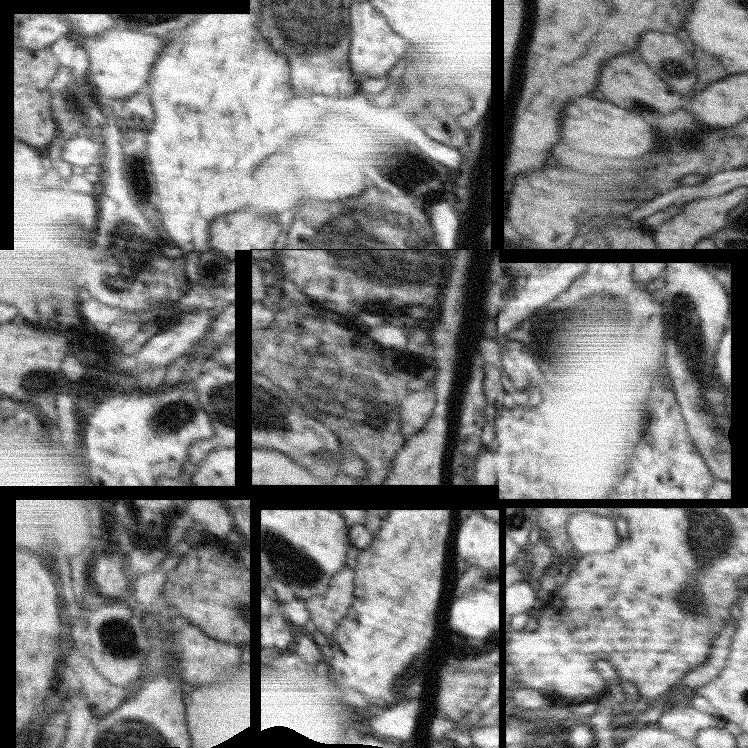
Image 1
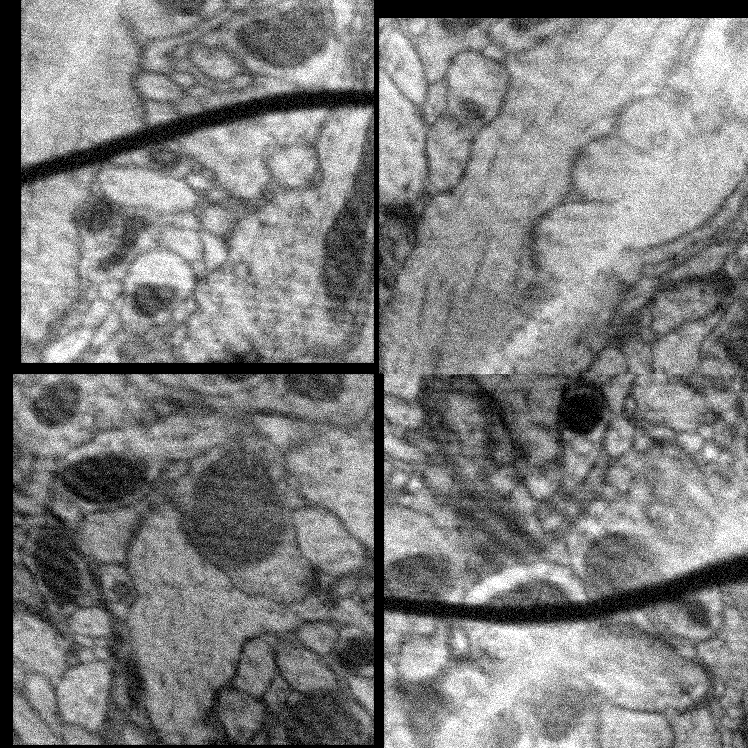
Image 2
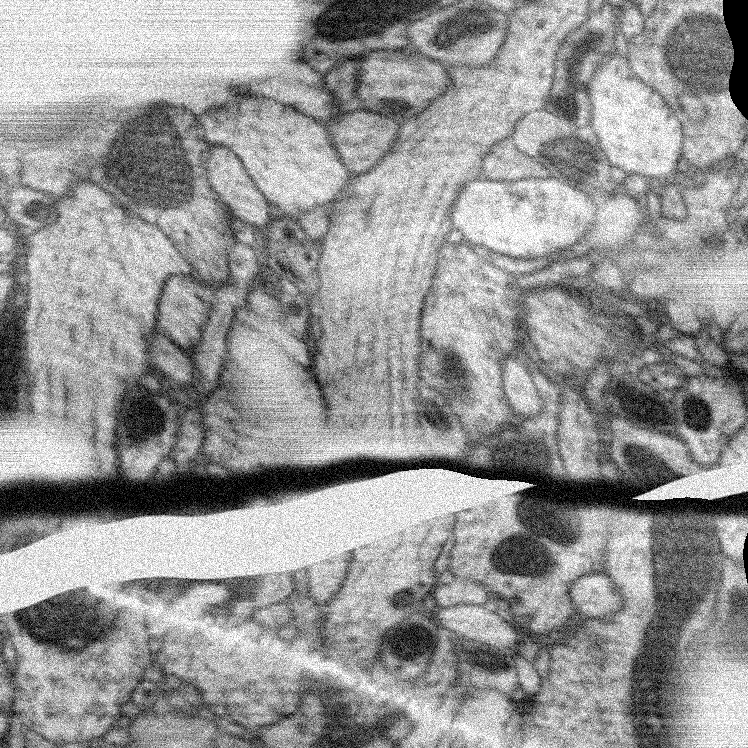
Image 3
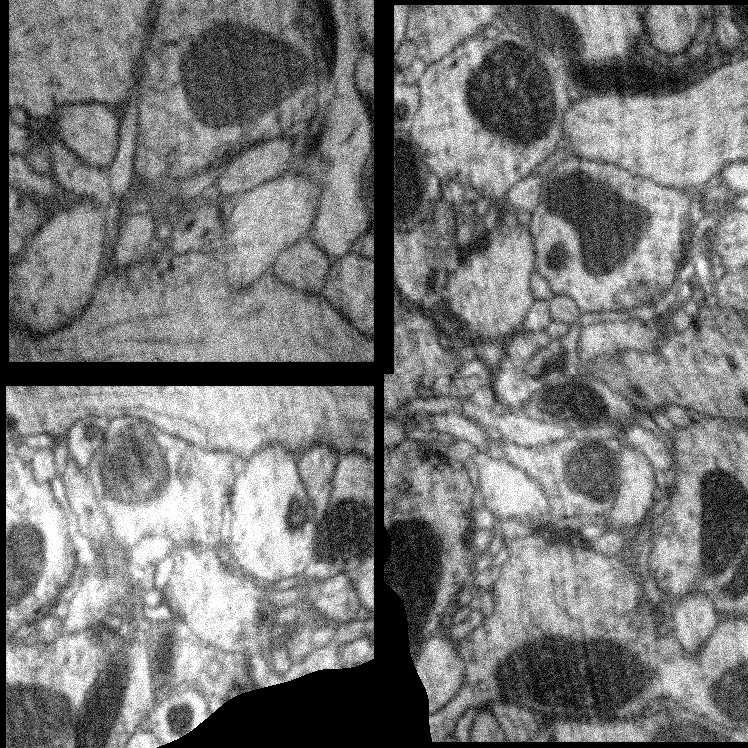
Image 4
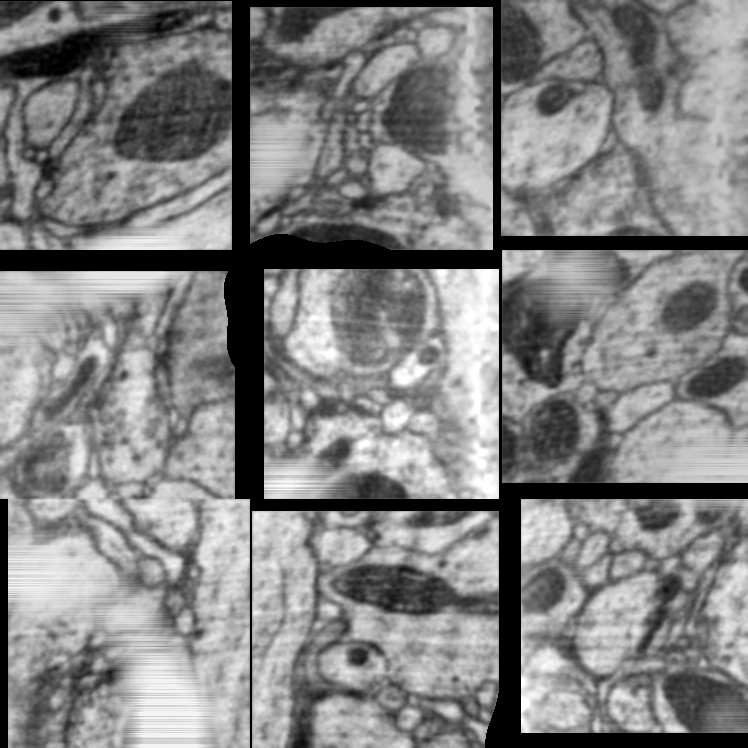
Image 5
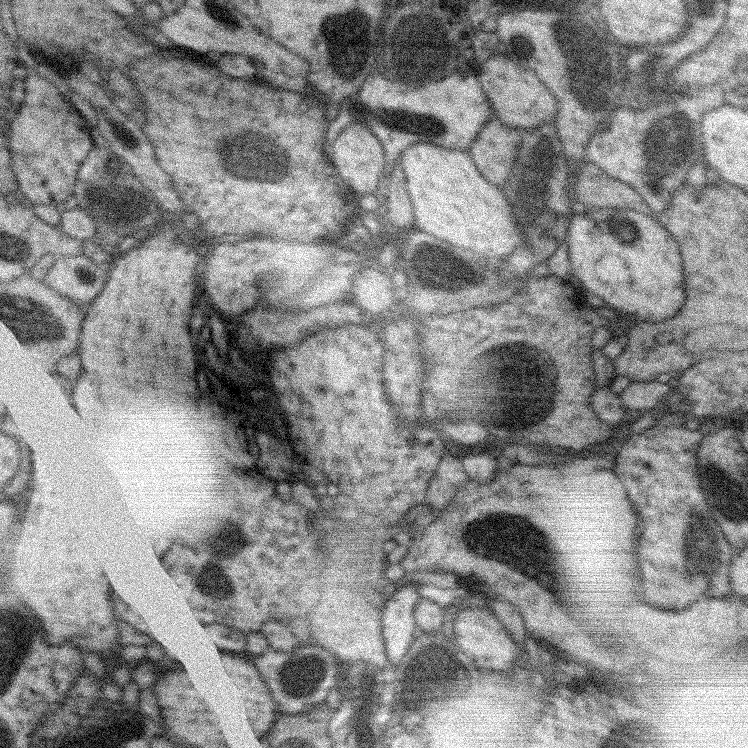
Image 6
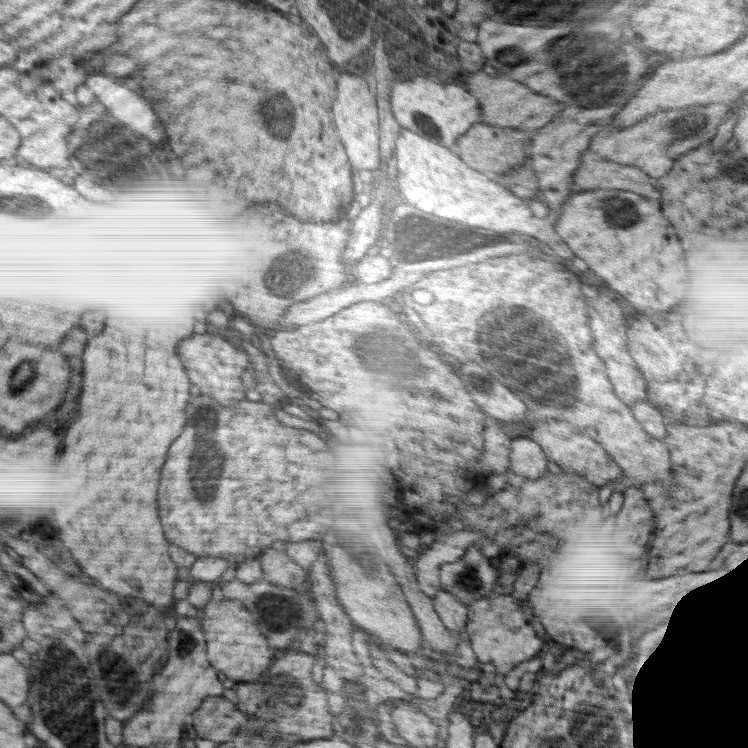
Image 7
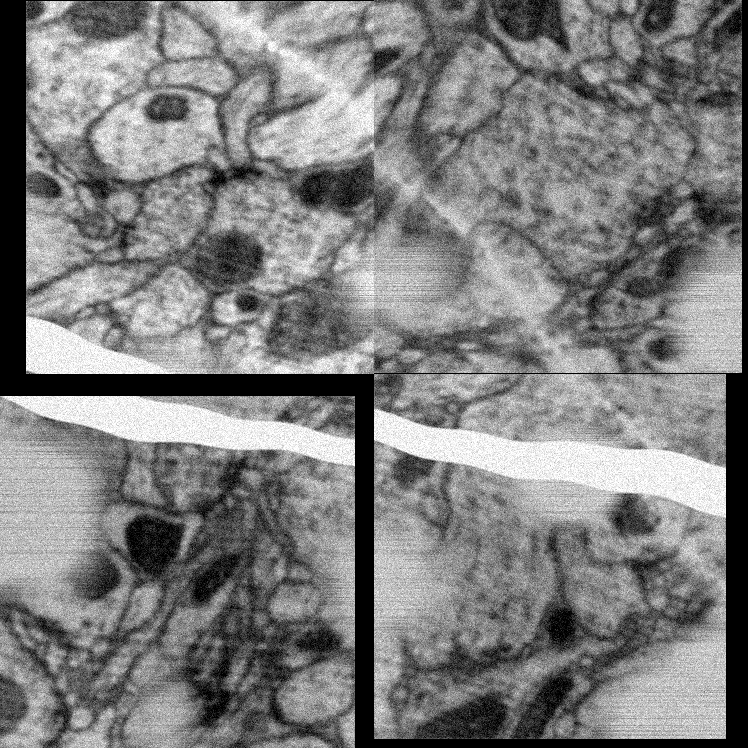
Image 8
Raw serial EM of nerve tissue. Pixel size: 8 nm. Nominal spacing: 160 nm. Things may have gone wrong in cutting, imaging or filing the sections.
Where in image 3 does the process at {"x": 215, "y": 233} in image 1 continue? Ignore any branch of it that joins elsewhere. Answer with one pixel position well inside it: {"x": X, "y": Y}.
{"x": 176, "y": 364}

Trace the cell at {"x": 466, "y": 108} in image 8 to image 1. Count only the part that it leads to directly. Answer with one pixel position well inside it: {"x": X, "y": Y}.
{"x": 374, "y": 49}

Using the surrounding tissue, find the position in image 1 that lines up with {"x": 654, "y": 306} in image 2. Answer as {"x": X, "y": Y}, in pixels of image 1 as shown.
{"x": 655, "y": 208}

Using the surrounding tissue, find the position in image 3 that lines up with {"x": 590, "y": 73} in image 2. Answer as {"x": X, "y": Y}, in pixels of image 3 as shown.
{"x": 499, "y": 80}

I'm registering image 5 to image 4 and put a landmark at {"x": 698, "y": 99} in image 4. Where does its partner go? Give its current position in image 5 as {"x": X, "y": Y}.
{"x": 282, "y": 645}

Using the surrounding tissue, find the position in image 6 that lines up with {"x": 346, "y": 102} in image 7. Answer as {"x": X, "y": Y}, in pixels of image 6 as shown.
{"x": 351, "y": 145}

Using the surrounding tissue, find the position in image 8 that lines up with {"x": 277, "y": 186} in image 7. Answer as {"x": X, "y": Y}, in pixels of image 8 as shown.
{"x": 523, "y": 220}

